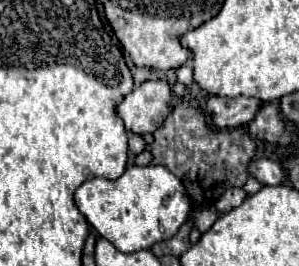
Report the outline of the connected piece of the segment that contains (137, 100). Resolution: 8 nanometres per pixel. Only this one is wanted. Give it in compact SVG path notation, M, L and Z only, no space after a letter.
M149 80L139 88L133 88L129 96L117 106L117 114L125 122L125 128L133 134L151 134L167 118L171 102L171 90L165 80Z

